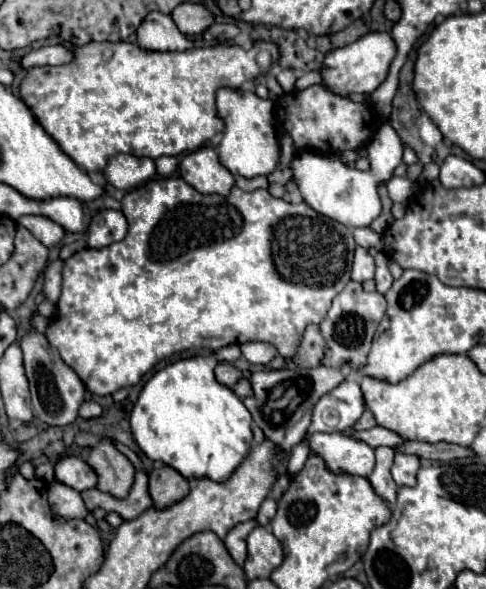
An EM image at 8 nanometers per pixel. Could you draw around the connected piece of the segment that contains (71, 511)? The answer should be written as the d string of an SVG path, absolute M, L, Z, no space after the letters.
M55 481L49 487L49 505L51 511L65 521L69 519L85 519L87 517L87 507L77 491L71 491L71 487L63 487L63 483Z

